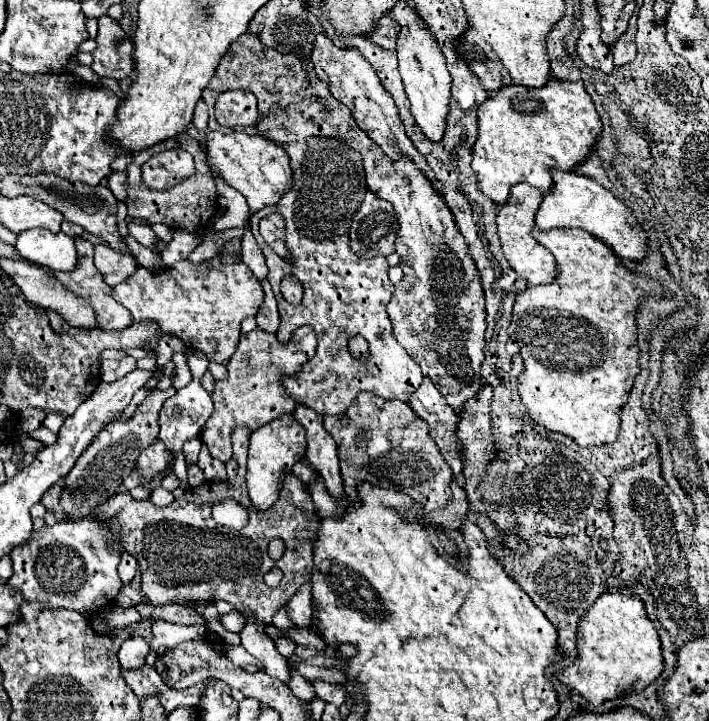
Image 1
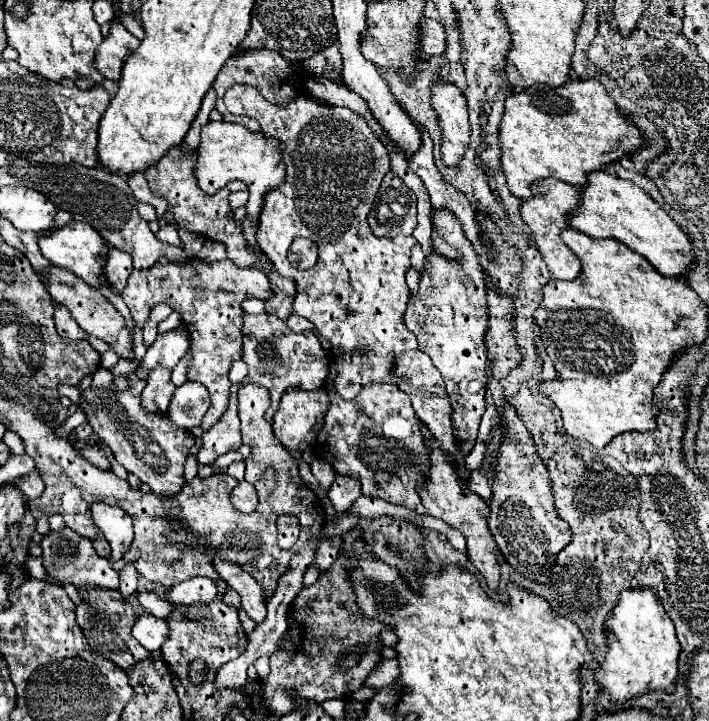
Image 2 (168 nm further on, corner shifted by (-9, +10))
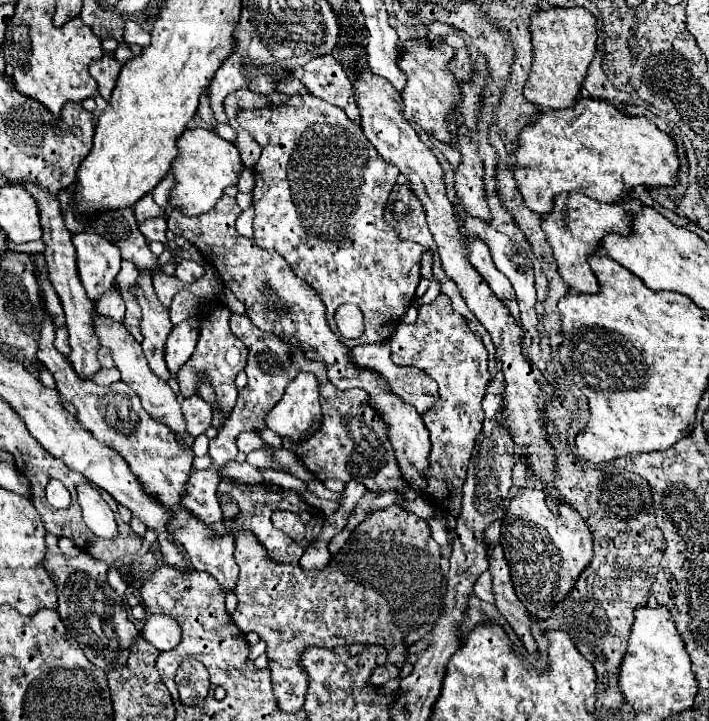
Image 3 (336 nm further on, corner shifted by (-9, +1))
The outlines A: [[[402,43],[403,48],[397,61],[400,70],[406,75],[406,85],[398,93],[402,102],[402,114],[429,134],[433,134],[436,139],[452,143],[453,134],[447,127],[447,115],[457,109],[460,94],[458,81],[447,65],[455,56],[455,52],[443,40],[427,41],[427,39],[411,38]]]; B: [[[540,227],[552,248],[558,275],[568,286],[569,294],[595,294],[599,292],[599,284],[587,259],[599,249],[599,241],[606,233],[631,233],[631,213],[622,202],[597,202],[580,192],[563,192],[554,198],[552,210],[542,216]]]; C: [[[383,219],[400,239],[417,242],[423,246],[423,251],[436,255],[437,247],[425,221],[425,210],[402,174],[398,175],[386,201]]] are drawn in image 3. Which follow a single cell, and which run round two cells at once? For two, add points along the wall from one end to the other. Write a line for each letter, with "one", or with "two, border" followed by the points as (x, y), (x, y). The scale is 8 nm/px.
A: one
B: one
C: one

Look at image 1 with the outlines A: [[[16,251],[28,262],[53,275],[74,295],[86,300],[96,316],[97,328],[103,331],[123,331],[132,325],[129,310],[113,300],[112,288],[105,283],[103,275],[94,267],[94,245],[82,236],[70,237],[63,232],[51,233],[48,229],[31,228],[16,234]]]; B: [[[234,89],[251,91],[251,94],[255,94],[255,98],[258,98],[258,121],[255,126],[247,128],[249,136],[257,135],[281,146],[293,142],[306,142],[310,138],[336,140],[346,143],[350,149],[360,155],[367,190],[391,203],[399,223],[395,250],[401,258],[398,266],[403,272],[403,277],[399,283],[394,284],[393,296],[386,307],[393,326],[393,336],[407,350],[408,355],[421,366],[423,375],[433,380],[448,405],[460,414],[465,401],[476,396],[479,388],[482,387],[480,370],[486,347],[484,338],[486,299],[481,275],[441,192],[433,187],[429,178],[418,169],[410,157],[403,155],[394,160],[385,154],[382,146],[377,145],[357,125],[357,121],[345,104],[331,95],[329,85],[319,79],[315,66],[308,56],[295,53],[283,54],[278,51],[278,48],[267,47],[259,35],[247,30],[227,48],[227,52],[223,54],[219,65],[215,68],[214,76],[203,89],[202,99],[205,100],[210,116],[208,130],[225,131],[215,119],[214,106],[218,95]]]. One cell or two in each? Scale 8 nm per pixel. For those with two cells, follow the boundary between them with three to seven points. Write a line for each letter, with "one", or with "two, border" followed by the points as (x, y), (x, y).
A: two, border (74, 238), (76, 262), (71, 270), (53, 270), (47, 266), (36, 264)
B: one

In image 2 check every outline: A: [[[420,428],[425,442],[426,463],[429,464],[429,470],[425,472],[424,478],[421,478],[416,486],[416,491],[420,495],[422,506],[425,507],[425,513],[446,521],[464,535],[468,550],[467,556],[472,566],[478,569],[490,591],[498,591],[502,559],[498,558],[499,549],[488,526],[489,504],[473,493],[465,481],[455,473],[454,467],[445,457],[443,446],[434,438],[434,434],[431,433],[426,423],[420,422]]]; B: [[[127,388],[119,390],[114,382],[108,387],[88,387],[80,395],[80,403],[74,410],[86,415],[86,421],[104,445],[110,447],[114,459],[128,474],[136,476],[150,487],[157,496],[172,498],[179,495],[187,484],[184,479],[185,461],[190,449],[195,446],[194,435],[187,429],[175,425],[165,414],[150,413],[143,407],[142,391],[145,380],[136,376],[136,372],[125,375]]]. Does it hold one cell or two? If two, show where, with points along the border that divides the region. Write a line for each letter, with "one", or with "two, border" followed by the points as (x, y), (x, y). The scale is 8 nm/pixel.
A: one
B: one

